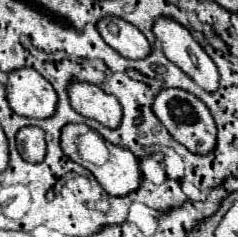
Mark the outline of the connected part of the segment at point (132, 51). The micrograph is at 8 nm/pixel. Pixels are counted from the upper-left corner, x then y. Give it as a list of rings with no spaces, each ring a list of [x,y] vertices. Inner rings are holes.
[[[102,17],[96,21],[96,29],[100,33],[100,37],[112,47],[116,49],[122,57],[128,59],[142,59],[150,53],[150,45],[146,41],[146,37],[128,21],[120,19],[120,17]]]

